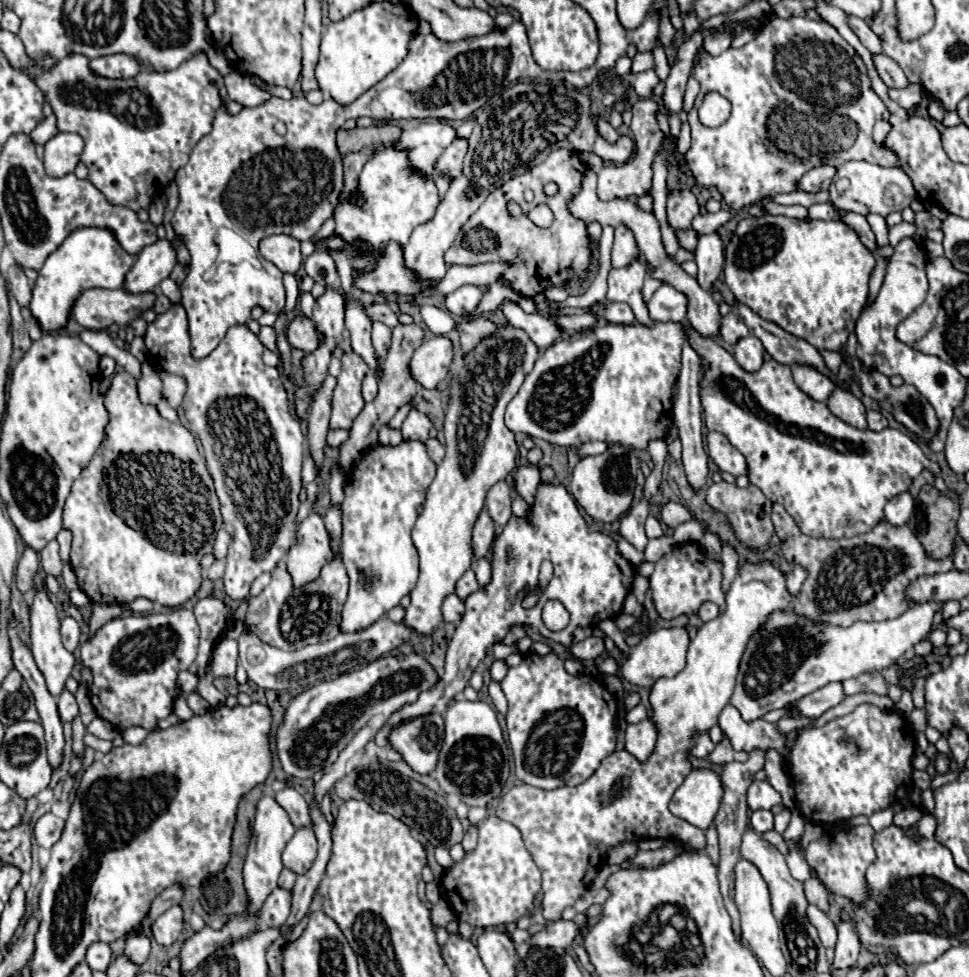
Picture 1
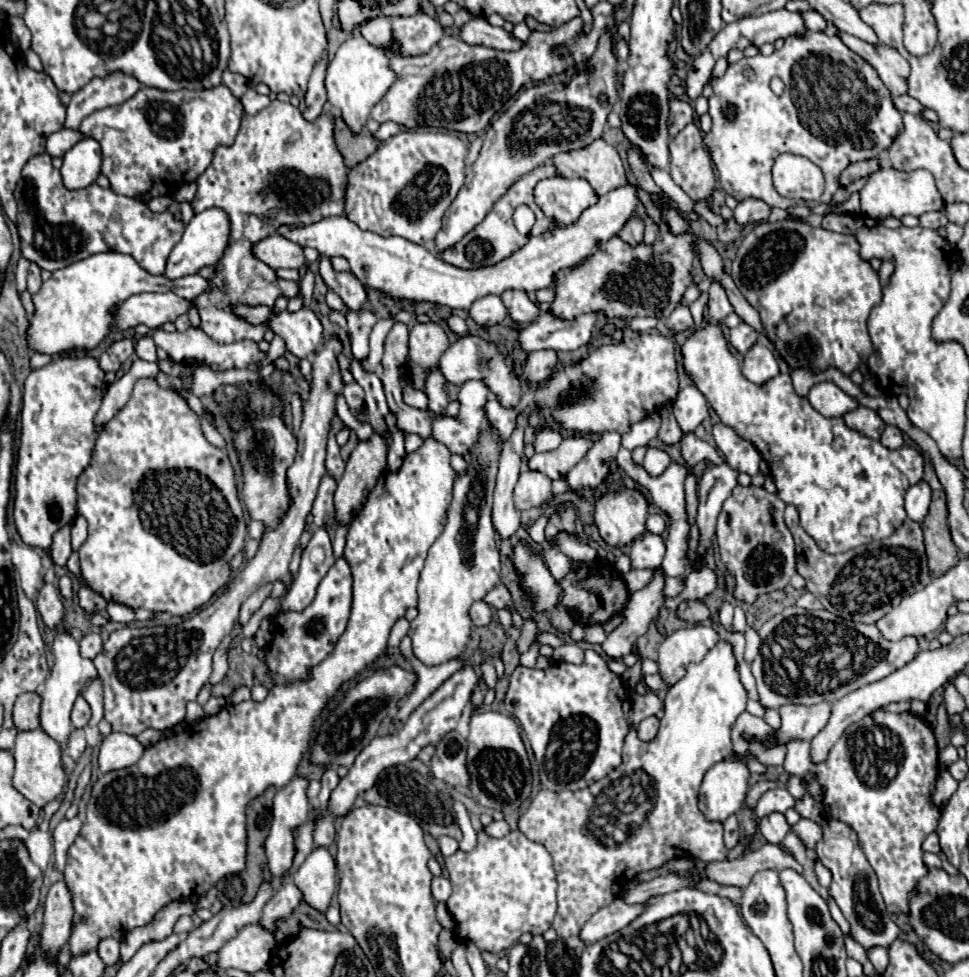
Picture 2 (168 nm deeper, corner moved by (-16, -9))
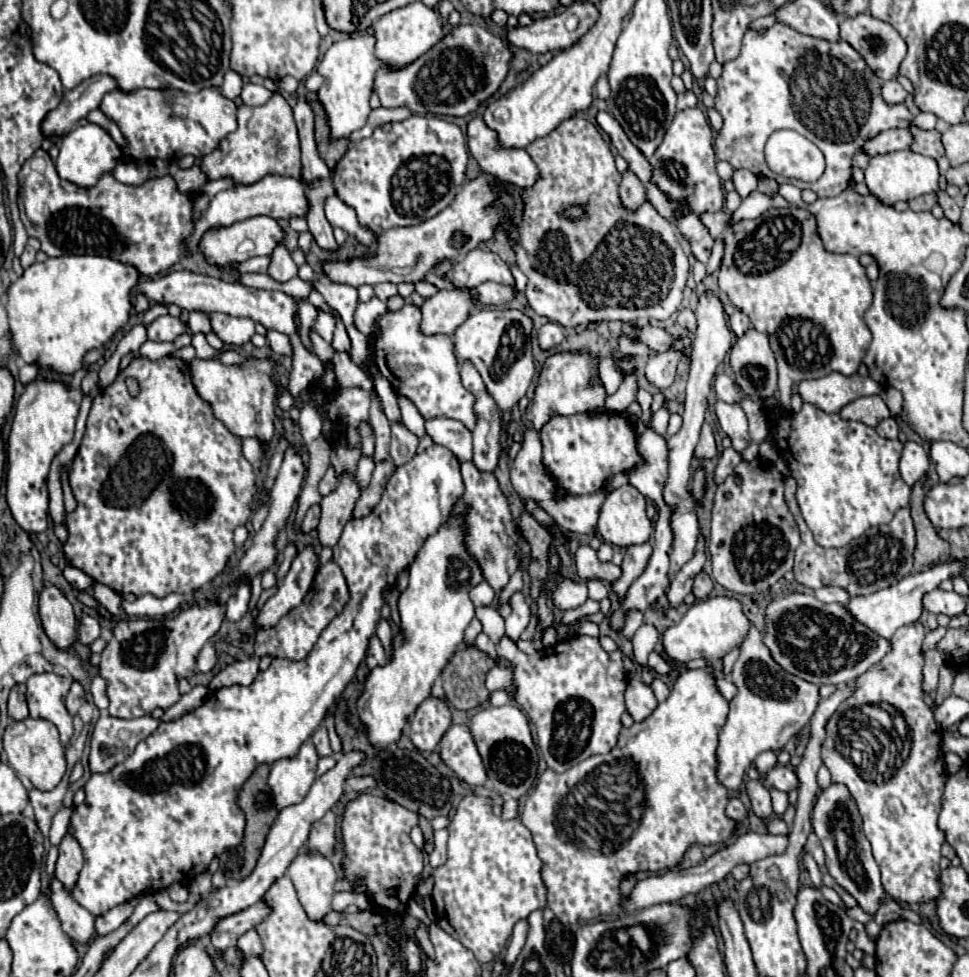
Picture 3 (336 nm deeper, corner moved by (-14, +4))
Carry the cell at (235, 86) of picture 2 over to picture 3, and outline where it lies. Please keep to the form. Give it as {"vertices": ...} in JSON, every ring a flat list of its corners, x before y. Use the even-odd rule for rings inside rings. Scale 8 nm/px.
{"vertices":[[228,71,226,77,224,77,224,85,220,87,220,91,222,91,222,95,226,99,236,99,240,95,240,91,242,91,242,85,244,85,242,77,238,73,234,73,234,71]]}

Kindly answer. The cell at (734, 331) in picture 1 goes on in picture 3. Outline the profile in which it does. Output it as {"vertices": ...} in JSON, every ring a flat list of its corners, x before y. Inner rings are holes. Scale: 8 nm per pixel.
{"vertices":[[734,311,732,315,730,315,730,329,740,337,748,327,750,327,750,319,744,315,744,313,740,313,740,311]]}

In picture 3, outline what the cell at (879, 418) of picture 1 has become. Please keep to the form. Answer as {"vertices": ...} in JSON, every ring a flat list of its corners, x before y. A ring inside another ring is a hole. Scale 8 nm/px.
{"vertices":[[888,417,882,423,878,423,876,431,878,431,878,435,882,435,886,439,898,439,898,423,894,417]]}

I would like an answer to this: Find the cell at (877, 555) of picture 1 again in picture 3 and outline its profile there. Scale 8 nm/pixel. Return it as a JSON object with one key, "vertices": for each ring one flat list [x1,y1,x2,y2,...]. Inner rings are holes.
{"vertices":[[786,477,786,503,802,535,802,543,796,549,796,563,792,567,794,579,798,579,798,583,818,589,818,577,830,577,832,585,844,587,848,589,852,597,858,597,858,595,870,595,880,589,886,589,894,585,896,581,900,581,904,575,912,573,912,553,916,547,916,539,914,539,914,523,912,523,908,509,896,511,890,523,868,529,860,539,854,539,846,547,824,549,814,541,812,531,808,529,806,521,800,515,800,509,796,503,796,479,794,477]]}

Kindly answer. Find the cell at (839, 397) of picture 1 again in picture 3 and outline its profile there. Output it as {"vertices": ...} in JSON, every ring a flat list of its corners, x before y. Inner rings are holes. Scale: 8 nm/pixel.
{"vertices":[[874,395,874,397,854,399,846,407,842,407,840,417,850,419,850,421,860,421,860,423,866,423,870,427,876,427,882,419,890,417,890,411,888,411,886,403,882,401,882,397]]}

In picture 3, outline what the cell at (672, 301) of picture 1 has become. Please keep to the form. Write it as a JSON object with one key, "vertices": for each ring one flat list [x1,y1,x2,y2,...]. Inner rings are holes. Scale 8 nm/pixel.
{"vertices":[[682,309,678,313,678,323,688,331,688,333,694,333,696,331,696,315,690,311,690,309]]}

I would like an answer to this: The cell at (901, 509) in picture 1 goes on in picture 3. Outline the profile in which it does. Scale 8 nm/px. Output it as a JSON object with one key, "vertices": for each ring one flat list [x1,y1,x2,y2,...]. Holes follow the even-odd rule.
{"vertices":[[906,441,900,457,900,475,906,481,906,485,912,487,928,471,928,465,930,465,930,459,924,447,914,441]]}

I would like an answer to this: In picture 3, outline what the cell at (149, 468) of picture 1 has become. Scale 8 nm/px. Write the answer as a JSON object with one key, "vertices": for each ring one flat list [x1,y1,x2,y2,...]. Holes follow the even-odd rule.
{"vertices":[[138,357,134,359,126,369,122,369,116,377,116,381,112,385,108,385,106,389,102,389,94,401,92,401,92,407,90,407,90,415,88,415,88,423,86,423,86,433,82,437,82,443,78,447,78,453,72,461,72,467,70,467,70,487,74,491,74,497,76,497,76,509,72,513,66,513,66,519,64,519,64,525,68,527,68,539,64,543,64,555,66,559,80,571,84,571,86,575,90,575,94,581,114,589,116,593,120,595,154,595,154,597,166,597,168,593,192,593,194,589,200,589,204,587,206,583,210,583,228,563,230,555,236,551,236,545,234,545,234,529,238,525,244,525,248,519,250,519,250,507,252,507,252,501,254,501,254,495,258,491,256,487,256,475,252,471,252,465,250,461,242,455,242,439,238,439,238,435,230,433,226,429,226,425,216,419,216,415,212,413,212,407,210,403,206,403,192,379,190,379,190,365,178,357,162,357,158,361,150,361,148,357],[126,377,134,377,140,381,140,395,138,397,130,397,128,391,126,391,126,383,124,379],[132,463,170,463,170,471,158,471,156,477,150,477,150,481,144,481,142,479,142,469,138,471,140,465,132,465]]}

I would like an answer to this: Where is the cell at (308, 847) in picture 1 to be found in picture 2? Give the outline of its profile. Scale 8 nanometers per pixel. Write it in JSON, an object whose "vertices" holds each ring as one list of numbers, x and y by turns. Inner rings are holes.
{"vertices":[[314,848,302,866,292,874,294,884,302,890,304,900,324,912,330,906,336,888,336,862,326,848]]}

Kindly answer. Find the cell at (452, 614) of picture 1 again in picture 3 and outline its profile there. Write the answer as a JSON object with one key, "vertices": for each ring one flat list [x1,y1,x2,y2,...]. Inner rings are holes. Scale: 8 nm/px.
{"vertices":[[482,581,480,585,476,585,472,591,470,591,470,599,472,599,472,603,476,605,476,607,482,607,482,605,490,605,492,601,494,601,494,589,486,583,486,581]]}

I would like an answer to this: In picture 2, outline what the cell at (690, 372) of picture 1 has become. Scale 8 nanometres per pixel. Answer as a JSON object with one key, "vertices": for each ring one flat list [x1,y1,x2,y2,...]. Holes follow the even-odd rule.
{"vertices":[[718,464,718,466,706,466,700,482,698,482,698,528,700,528,700,554,702,554,702,562,706,556,706,548,712,544,712,536,714,536,714,528,716,528,716,516,724,504,724,500,732,494,736,482,738,472,730,470,730,466]]}

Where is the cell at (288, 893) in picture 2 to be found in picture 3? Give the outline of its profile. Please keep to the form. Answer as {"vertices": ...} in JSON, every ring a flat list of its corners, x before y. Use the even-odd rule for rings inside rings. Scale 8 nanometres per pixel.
{"vertices":[[258,901,254,907,246,907,246,911,238,911,234,915,218,919,212,931,212,945,218,949,234,947,238,937,244,935,248,929,254,929,268,913,270,907,266,907,264,901]]}

